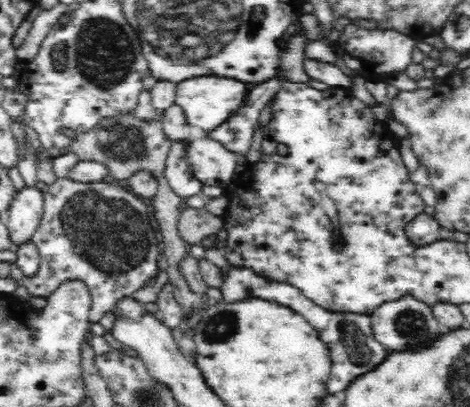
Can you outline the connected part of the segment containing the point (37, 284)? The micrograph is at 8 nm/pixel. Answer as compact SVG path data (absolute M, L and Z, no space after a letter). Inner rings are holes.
M68 177L58 178L58 180L49 186L49 190L44 194L44 214L41 219L40 225L37 227L37 230L32 234L32 242L37 246L40 263L38 269L31 275L21 278L20 284L25 287L32 296L41 296L46 297L48 294L51 294L56 288L59 288L59 285L63 282L69 281L79 281L84 284L90 294L90 315L89 320L91 323L99 323L99 320L105 316L105 312L112 312L115 310L115 306L135 292L139 290L145 284L147 280L155 278L159 272L157 266L158 257L162 253L163 244L157 242L158 235L155 236L155 231L151 227L151 212L149 212L149 206L143 202L143 198L137 196L133 192L129 192L127 188L119 186L119 184L114 184L111 180L104 180L102 182L74 182Z

